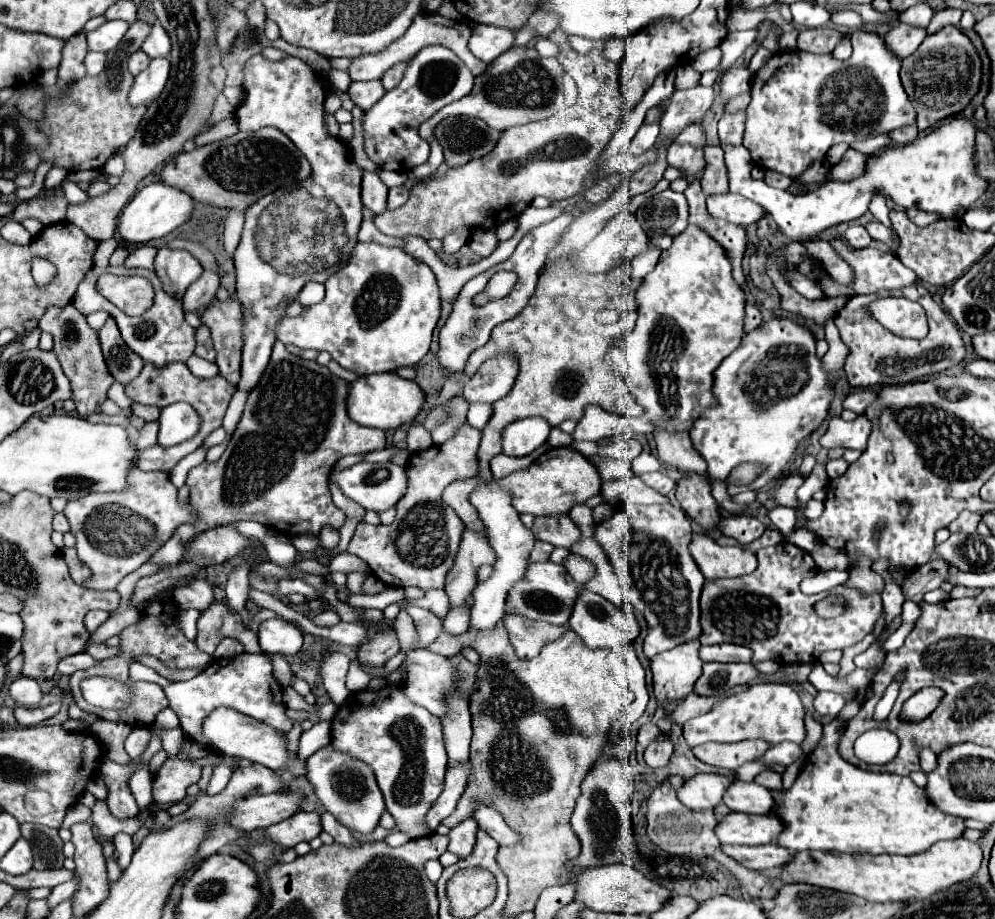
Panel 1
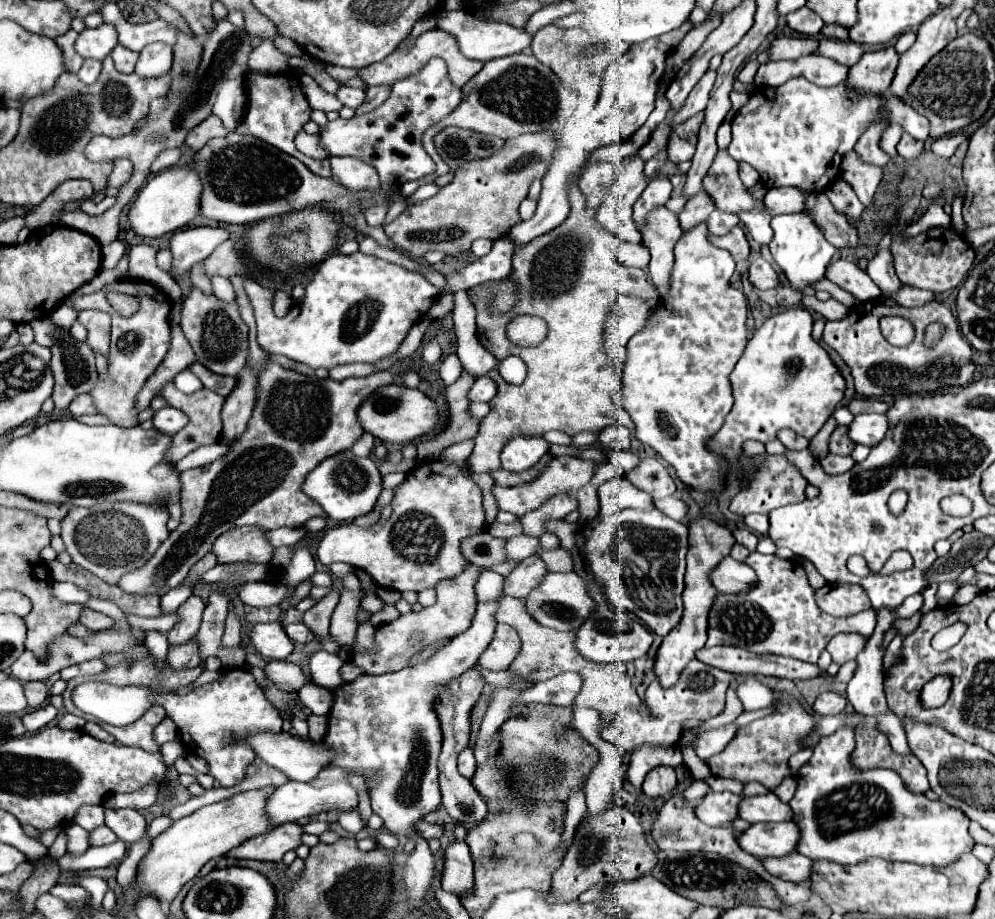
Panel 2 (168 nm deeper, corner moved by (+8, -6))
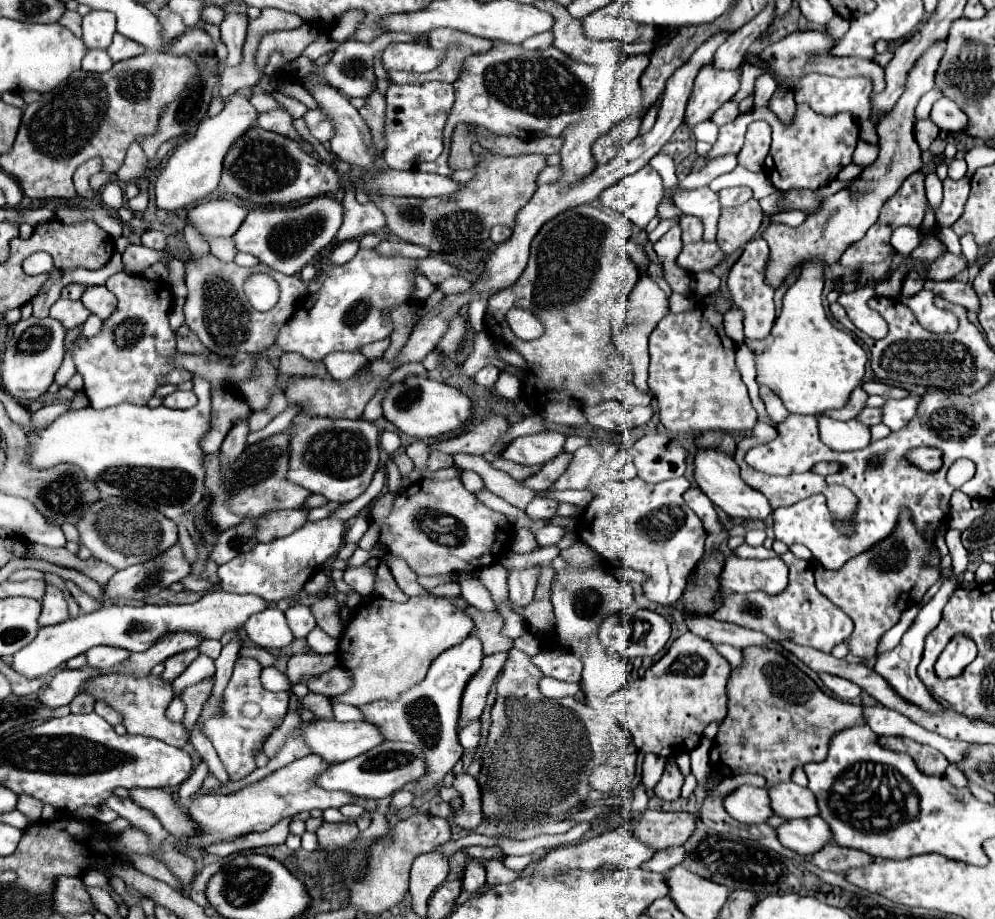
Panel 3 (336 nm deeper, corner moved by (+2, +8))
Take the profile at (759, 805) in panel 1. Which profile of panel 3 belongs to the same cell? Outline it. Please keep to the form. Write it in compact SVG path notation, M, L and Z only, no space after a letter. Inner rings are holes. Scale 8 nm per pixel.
M789 781L789 783L779 783L767 791L771 799L771 809L775 811L775 815L783 819L811 817L819 813L815 795L807 787L799 787Z

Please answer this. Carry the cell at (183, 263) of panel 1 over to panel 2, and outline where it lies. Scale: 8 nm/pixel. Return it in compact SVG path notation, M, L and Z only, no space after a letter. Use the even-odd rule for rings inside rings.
M195 227L195 231L175 231L171 235L171 275L177 277L179 273L189 271L195 263L205 261L215 251L215 247L221 245L225 239L229 239L229 231L223 227Z

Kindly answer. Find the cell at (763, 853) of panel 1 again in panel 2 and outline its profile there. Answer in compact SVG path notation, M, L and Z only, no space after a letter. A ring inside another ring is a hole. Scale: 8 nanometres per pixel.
M791 853L787 857L773 857L773 859L761 859L771 875L777 875L785 881L803 883L809 879L813 861L801 853Z

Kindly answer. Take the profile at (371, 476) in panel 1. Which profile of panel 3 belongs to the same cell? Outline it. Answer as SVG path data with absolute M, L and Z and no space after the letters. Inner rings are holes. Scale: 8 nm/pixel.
M297 415L291 429L291 467L287 479L325 495L335 503L349 503L357 499L371 483L379 463L379 431L365 419L323 419Z

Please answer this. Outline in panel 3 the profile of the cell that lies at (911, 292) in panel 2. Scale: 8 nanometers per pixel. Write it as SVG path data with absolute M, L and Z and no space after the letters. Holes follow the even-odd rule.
M957 279L943 281L943 283L925 281L925 289L933 291L935 295L939 295L939 297L951 301L951 303L957 303L957 305L961 305L965 309L979 311L979 299L977 299L971 283L963 283L963 281L957 281Z

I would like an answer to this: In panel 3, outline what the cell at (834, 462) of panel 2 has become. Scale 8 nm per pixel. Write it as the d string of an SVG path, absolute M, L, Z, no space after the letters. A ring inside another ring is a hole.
M819 417L819 435L821 441L833 451L855 451L863 449L871 441L869 427L859 421L835 421L829 417Z

